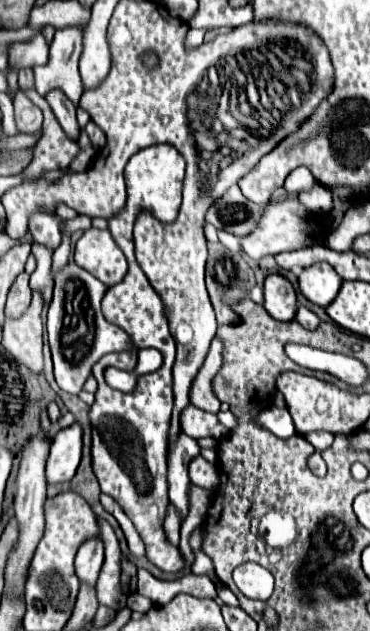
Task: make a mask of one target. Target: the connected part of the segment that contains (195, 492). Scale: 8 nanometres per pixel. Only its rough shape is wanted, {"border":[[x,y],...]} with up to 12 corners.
{"border":[[192,485],[190,509],[182,523],[180,551],[190,565],[194,553],[188,541],[192,531],[202,525],[210,491]]}

